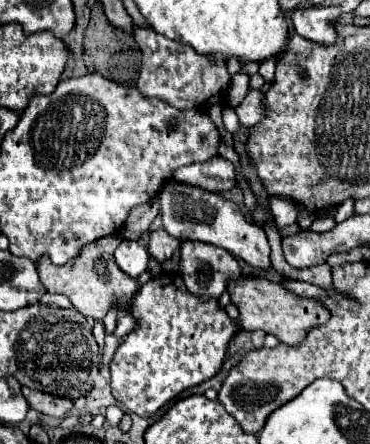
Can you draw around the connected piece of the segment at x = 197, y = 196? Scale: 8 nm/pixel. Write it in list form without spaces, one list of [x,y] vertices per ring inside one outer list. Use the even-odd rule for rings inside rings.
[[[169,185],[163,193],[159,193],[159,203],[161,203],[163,227],[167,229],[169,235],[177,239],[191,239],[191,241],[223,247],[255,269],[261,271],[271,269],[271,259],[269,259],[271,249],[263,227],[257,223],[247,223],[237,203],[223,199],[217,193],[197,189],[191,185]]]

